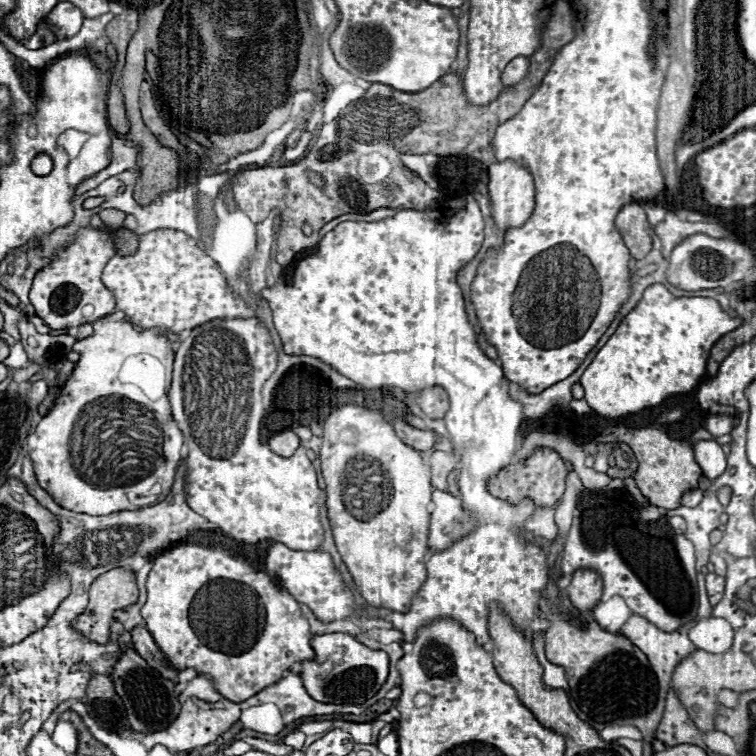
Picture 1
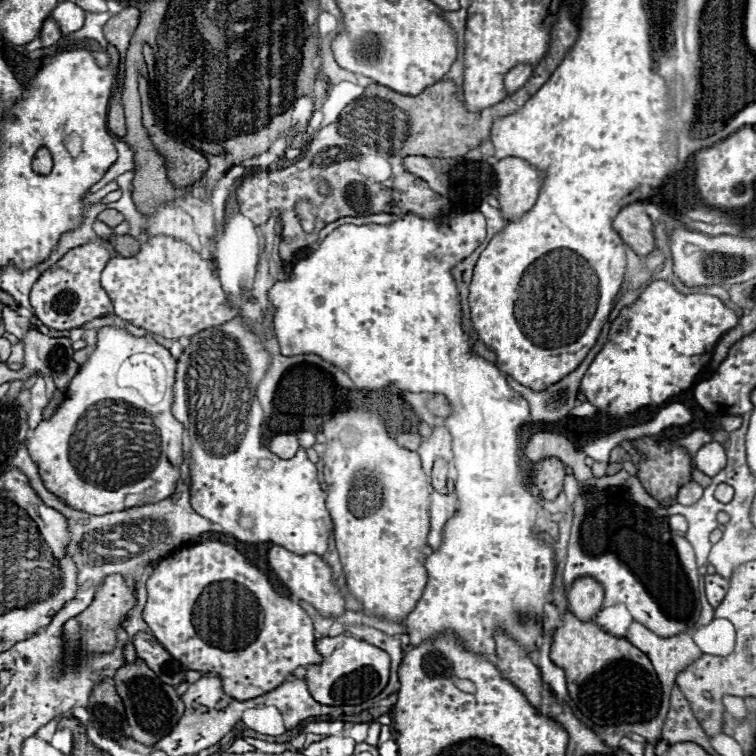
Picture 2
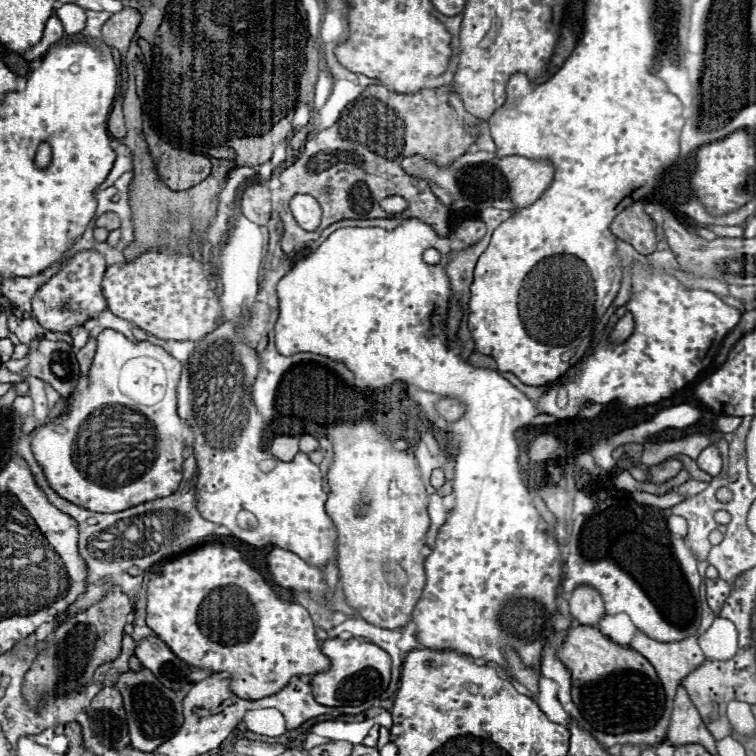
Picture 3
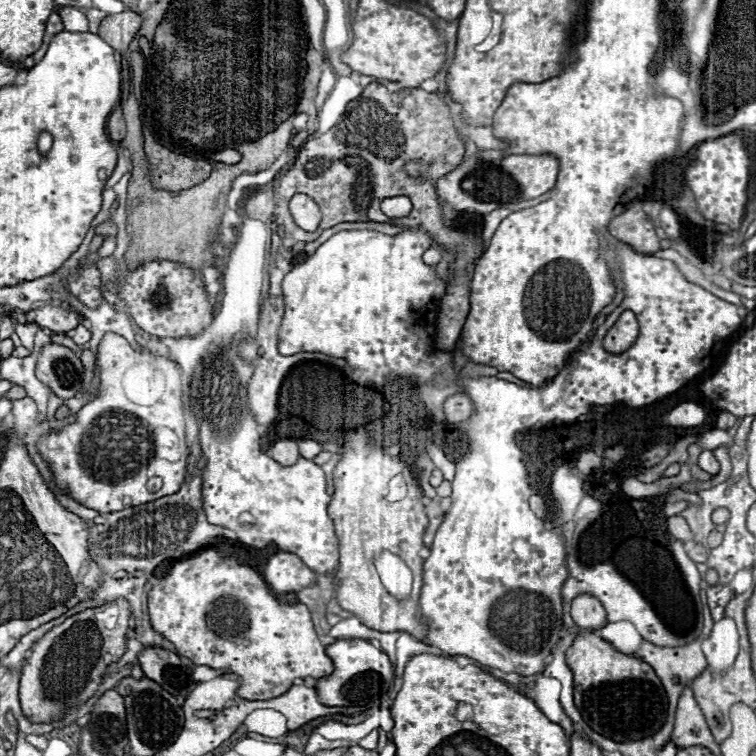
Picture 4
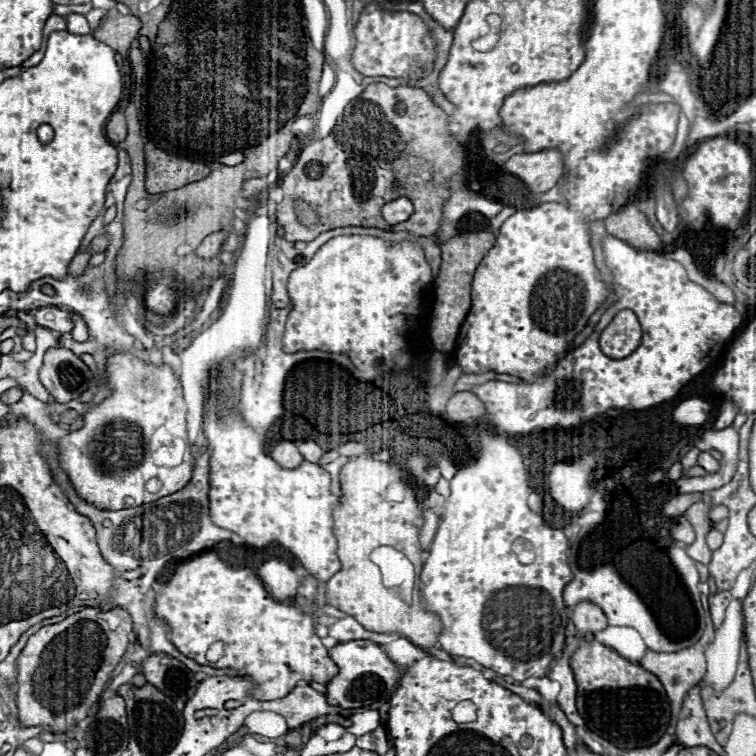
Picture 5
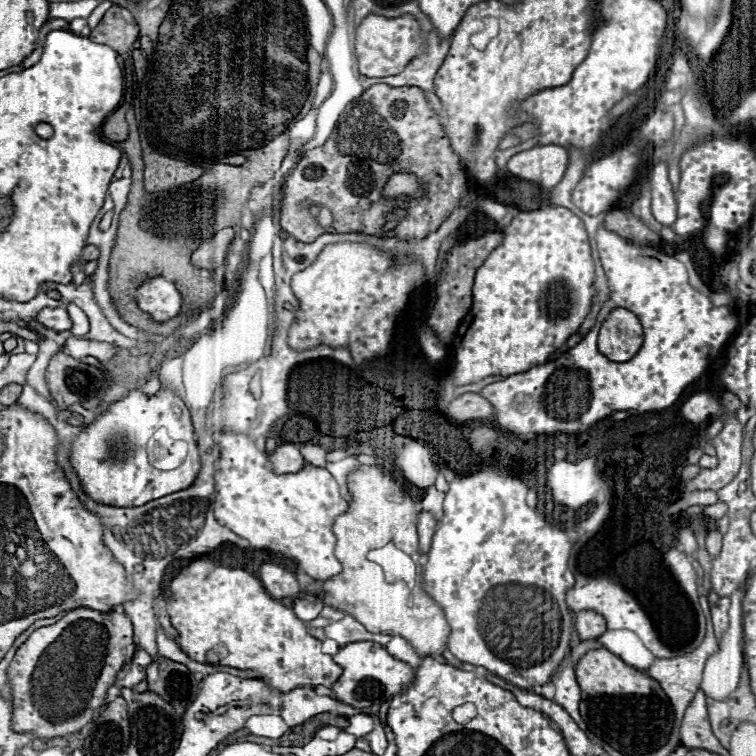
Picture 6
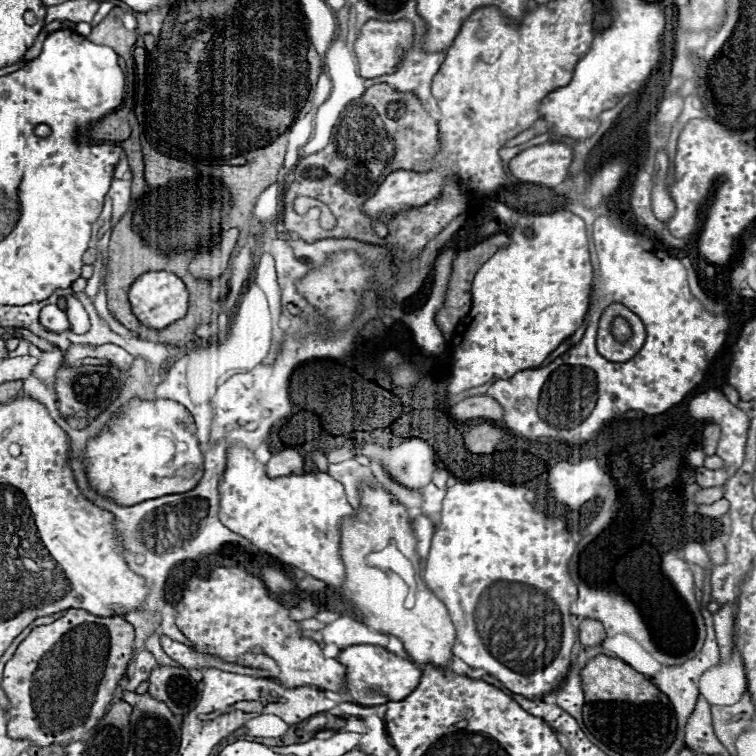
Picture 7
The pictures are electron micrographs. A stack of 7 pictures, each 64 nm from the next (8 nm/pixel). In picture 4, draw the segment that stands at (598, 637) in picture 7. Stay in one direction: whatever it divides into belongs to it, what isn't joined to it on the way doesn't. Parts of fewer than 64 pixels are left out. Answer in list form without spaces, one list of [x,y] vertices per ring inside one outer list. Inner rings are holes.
[[[582,594],[572,600],[572,620],[582,630],[600,630],[606,624],[606,612],[596,598]]]

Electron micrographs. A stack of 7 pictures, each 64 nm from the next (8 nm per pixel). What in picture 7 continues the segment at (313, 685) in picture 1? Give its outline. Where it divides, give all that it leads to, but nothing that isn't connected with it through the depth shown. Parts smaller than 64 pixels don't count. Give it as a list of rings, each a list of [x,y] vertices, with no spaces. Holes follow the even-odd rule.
[[[366,644],[348,646],[338,654],[336,660],[346,666],[346,692],[360,706],[380,706],[386,702],[400,702],[418,686],[422,678],[422,672],[408,658],[400,658],[382,646],[366,646]]]

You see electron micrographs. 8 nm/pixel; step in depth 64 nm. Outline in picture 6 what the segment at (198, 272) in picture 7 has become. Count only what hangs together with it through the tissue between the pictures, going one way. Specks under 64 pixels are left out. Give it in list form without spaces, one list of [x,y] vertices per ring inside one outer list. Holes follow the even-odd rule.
[[[224,228],[220,232],[216,232],[212,238],[204,240],[200,244],[200,248],[192,254],[192,264],[196,268],[204,268],[204,270],[216,270],[216,268],[224,266],[232,240],[234,240],[234,228]]]

